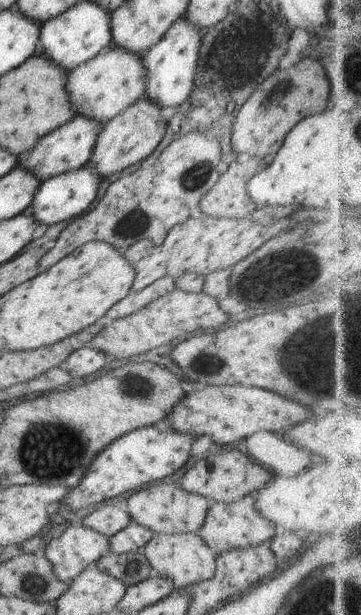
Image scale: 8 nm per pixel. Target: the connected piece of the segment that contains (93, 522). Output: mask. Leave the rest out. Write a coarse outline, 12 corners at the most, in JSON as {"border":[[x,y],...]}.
{"border":[[101,505],[82,520],[106,538],[125,529],[128,511]]}

